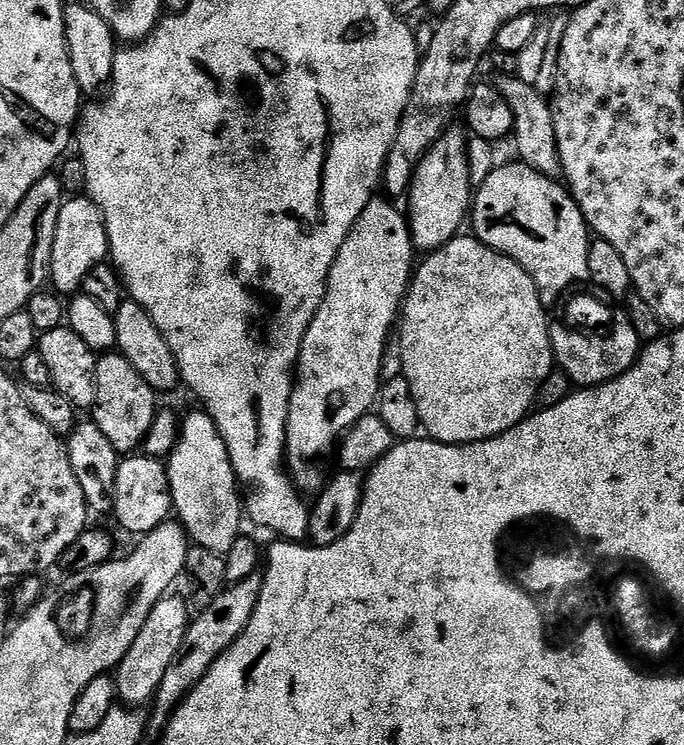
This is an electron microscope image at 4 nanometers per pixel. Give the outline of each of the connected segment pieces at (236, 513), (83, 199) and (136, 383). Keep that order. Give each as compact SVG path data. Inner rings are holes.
M197 410L185 420L183 417L176 444L166 457L166 467L172 506L175 515L180 515L189 538L184 537L183 530L173 522L160 524L137 543L141 543L137 548L133 547L128 552L132 564L128 564L124 572L156 572L156 560L180 560L180 548L189 548L190 541L195 547L226 554L242 534L242 492L238 487L236 471L230 462L226 444L207 412Z
M84 194L65 199L58 210L54 246L50 250L48 274L51 287L64 298L79 293L86 274L90 274L90 270L94 270L94 266L105 263L109 256L104 215L98 210L96 203L89 200Z
M112 350L101 355L96 362L96 402L90 409L91 419L110 440L117 454L132 454L143 445L150 426L158 411L157 393L130 366L130 362L119 351Z

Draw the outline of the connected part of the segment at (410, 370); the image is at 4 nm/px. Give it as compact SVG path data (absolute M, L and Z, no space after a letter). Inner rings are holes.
M472 234L457 236L449 244L443 244L441 248L437 248L425 260L428 261L421 268L419 265L415 269L412 282L408 286L408 295L404 298L402 311L398 317L399 371L408 380L410 394L414 398L414 406L418 410L421 429L438 444L476 444L480 440L501 436L503 432L509 432L514 426L521 424L533 411L534 405L537 403L536 395L542 382L546 382L546 378L554 370L552 339L548 333L550 319L548 320L547 314L544 313L547 311L545 304L540 300L540 291L534 286L530 274L526 274L526 270L522 270L522 266L518 266L518 262L486 247Z

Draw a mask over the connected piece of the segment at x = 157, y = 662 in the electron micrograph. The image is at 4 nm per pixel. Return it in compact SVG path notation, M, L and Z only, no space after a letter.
M164 595L150 610L141 633L114 669L116 694L125 705L140 706L136 704L144 704L147 700L149 703L160 689L162 678L166 678L166 670L170 670L174 658L180 653L190 623L190 609L183 595L174 595Z

